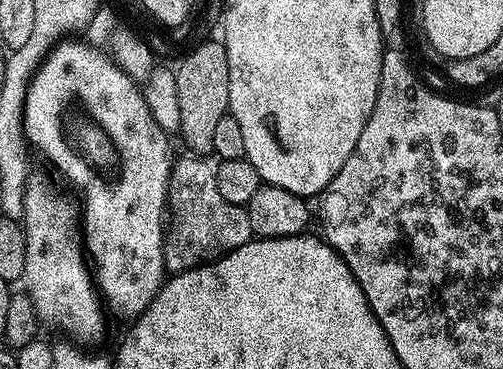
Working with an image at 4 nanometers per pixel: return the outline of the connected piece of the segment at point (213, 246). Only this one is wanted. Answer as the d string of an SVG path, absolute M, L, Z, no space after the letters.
M195 155L186 156L172 164L167 178L165 209L169 220L162 238L163 263L172 274L207 264L224 253L232 253L253 237L246 208L225 203L221 191L217 191L219 161L211 155L202 159Z

